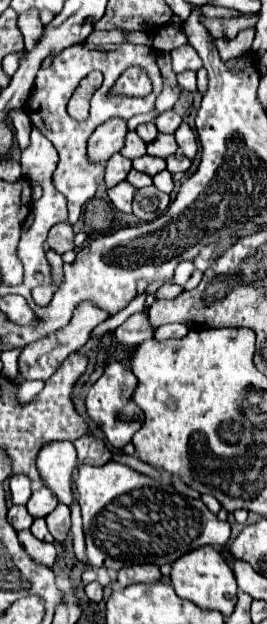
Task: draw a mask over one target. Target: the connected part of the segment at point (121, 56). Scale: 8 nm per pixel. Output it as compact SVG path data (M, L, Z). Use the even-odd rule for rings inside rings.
M131 43L110 44L107 49L89 50L84 49L83 45L74 45L69 47L53 57L51 65L45 69L39 69L33 89L29 93L29 101L25 103L25 111L31 119L31 123L55 145L57 153L59 153L59 165L55 169L53 175L53 183L55 189L59 193L63 193L67 197L69 203L69 223L75 223L83 211L83 205L95 195L98 187L97 179L103 177L104 166L98 162L94 165L87 156L87 141L91 137L91 133L105 123L109 117L133 117L139 113L147 113L155 107L155 99L163 89L163 79L159 73L159 67L155 63L157 53L155 49L151 49L145 45L131 45ZM131 65L143 65L145 73L149 73L149 79L153 79L153 93L149 93L147 97L119 97L119 95L111 95L111 89L117 81L117 77L121 77L121 73L125 73L127 67ZM91 71L101 71L103 73L103 87L101 87L101 95L95 95L91 99L91 115L79 123L75 119L71 119L67 115L67 101L71 99L71 93L77 89L79 81L89 75Z

